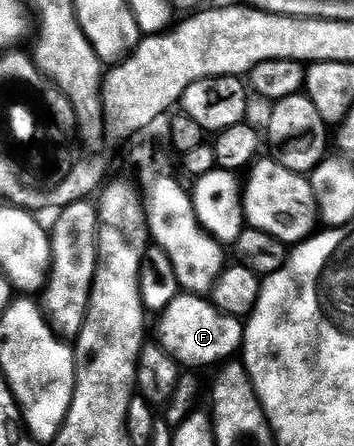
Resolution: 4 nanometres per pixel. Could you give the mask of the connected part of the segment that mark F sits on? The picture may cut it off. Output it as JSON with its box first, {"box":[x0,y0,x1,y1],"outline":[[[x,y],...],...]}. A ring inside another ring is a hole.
{"box":[158,293,244,367],"outline":[[[179,293],[158,320],[159,338],[164,346],[162,349],[184,367],[211,366],[214,362],[223,364],[234,359],[242,351],[244,323],[231,314],[223,314],[214,302],[198,294]]]}

